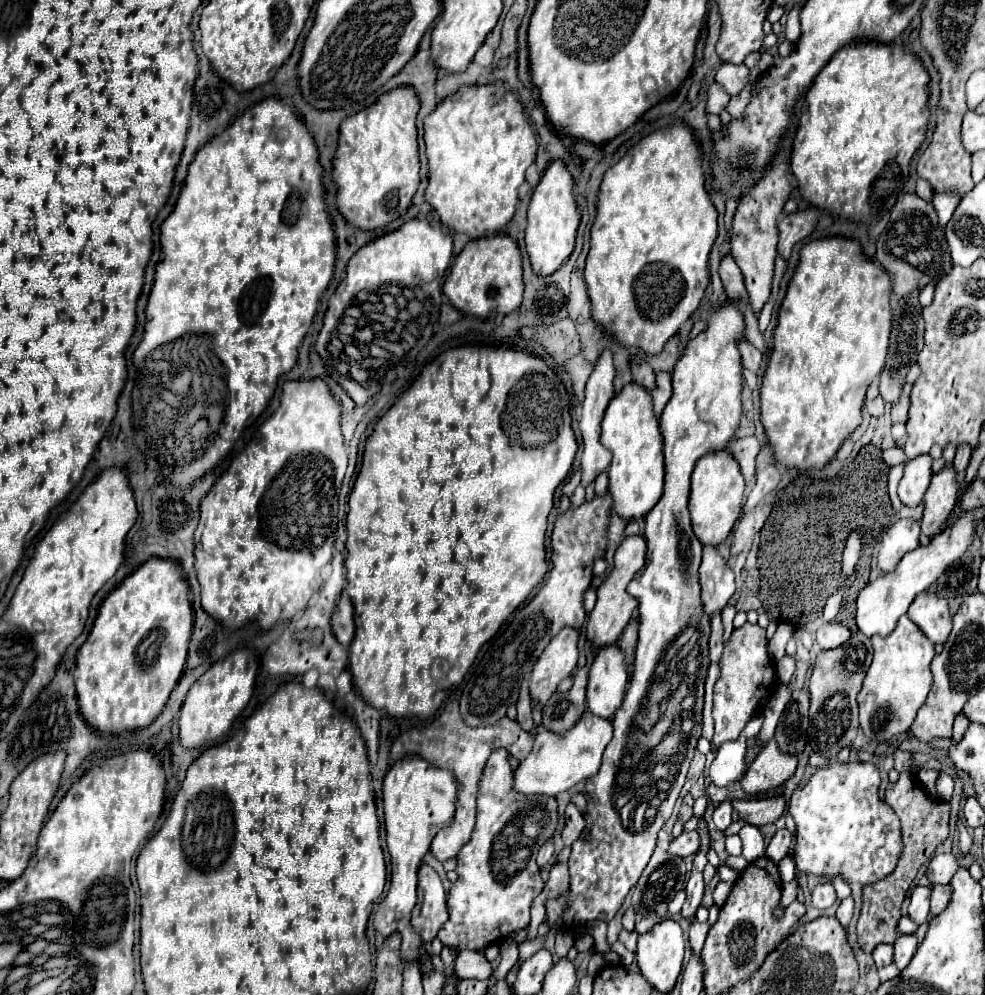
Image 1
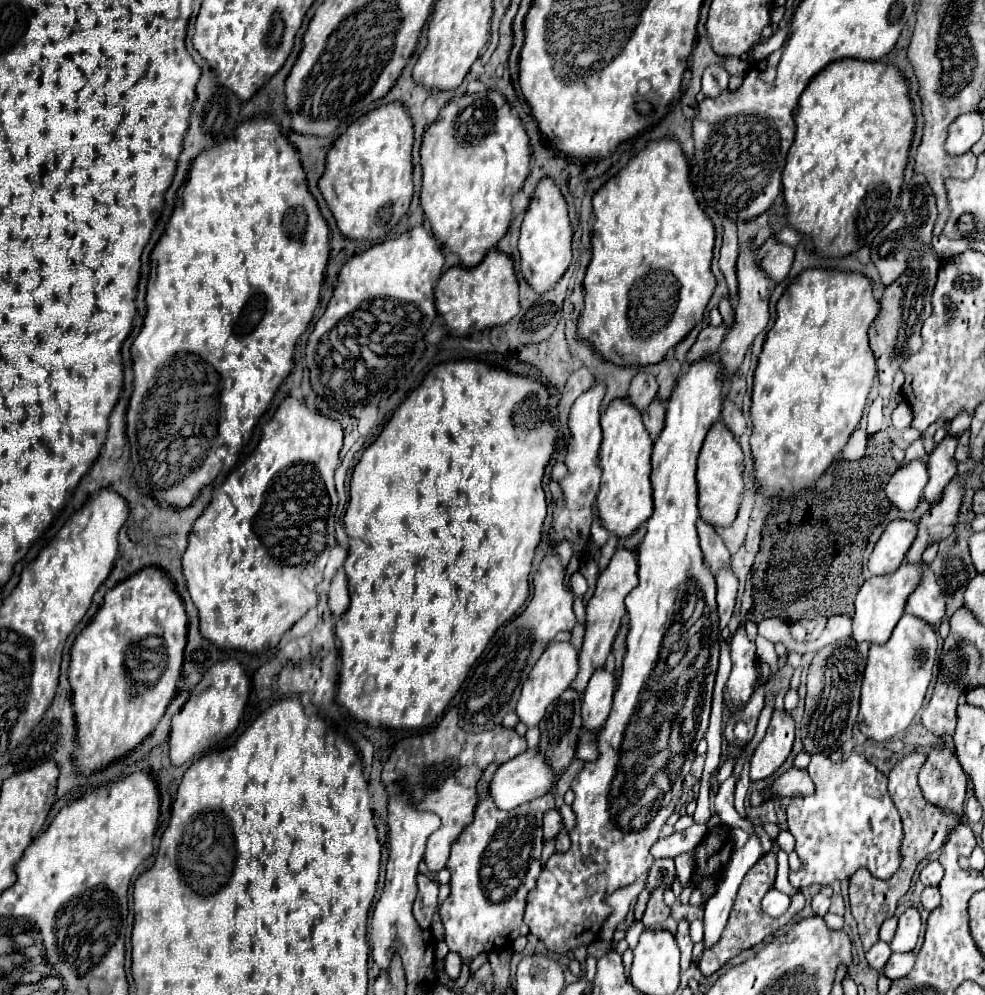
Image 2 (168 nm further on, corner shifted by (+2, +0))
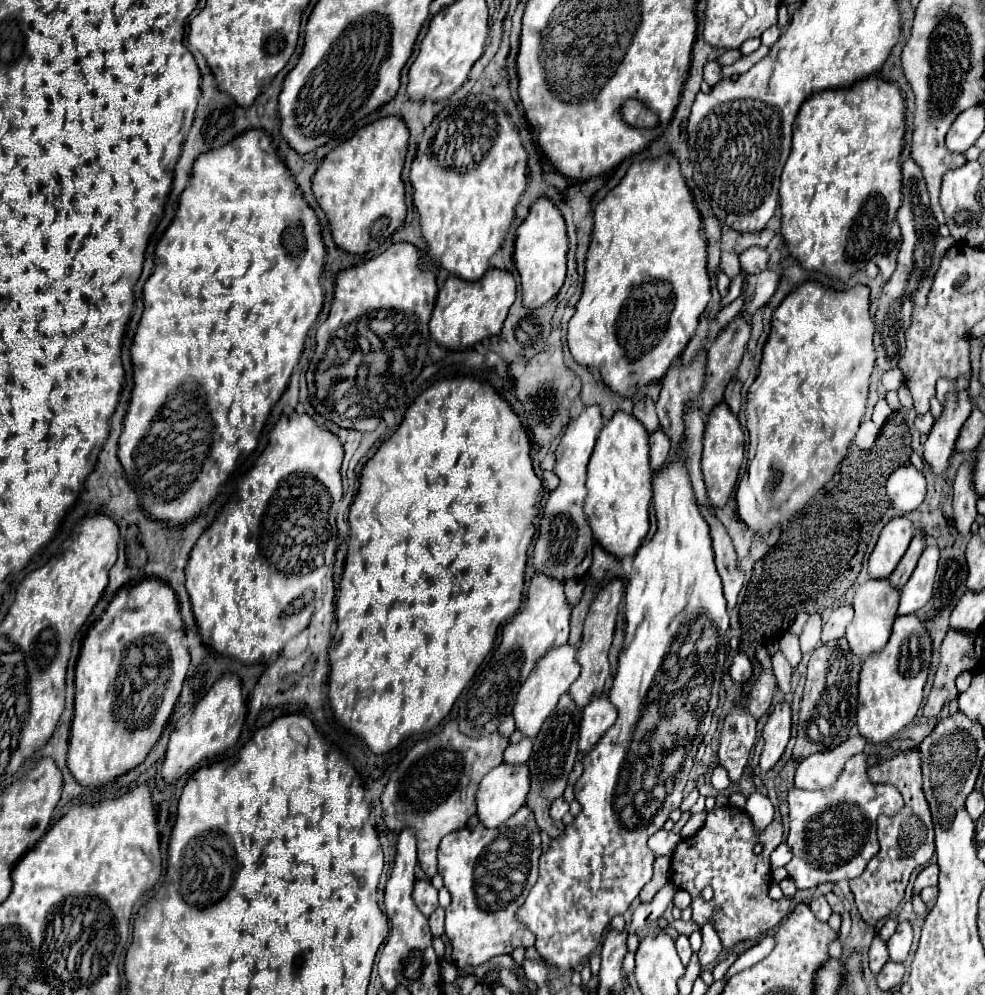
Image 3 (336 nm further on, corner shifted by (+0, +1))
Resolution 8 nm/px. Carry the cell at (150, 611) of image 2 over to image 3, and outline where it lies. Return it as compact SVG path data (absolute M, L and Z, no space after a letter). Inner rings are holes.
M143 579L121 587L109 603L105 615L83 639L75 667L75 715L71 723L67 767L79 785L101 787L145 761L173 713L187 667L189 651L185 645L185 625L173 589L159 579Z

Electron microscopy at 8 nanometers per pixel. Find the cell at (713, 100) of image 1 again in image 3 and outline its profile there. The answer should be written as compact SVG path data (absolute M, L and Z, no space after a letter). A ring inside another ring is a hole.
M715 61L705 63L705 81L709 85L715 85L719 79L721 79L721 67Z

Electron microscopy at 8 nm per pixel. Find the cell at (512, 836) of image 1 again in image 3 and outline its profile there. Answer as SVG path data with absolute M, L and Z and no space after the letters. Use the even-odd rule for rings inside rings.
M521 807L497 829L487 829L479 823L473 829L465 827L441 839L437 853L439 875L453 897L445 909L445 935L451 941L457 969L483 965L497 955L507 955L517 947L531 947L535 943L535 935L515 921L515 913L539 877L539 857L539 827L529 807Z

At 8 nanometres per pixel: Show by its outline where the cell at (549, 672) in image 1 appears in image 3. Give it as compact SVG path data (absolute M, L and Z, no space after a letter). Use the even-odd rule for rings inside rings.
M561 645L561 647L549 649L547 655L541 661L537 661L537 667L529 675L529 679L521 685L521 691L517 693L517 701L513 707L513 717L515 717L517 729L523 733L523 737L533 739L537 735L537 731L541 729L541 723L549 717L553 707L557 707L559 697L563 693L567 693L571 683L579 677L581 667L575 661L575 655L577 655L577 649L571 645Z

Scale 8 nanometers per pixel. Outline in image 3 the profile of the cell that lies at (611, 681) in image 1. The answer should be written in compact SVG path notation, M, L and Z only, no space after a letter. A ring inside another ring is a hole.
M599 695L583 709L581 719L581 737L579 737L579 751L585 755L589 753L597 741L607 733L607 729L615 723L617 709L605 695Z

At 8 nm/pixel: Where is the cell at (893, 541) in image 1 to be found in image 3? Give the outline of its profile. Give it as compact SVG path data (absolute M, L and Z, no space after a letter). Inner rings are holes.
M907 517L891 519L883 527L879 541L869 557L869 577L887 579L901 561L901 557L905 555L913 535L915 535L913 523Z

